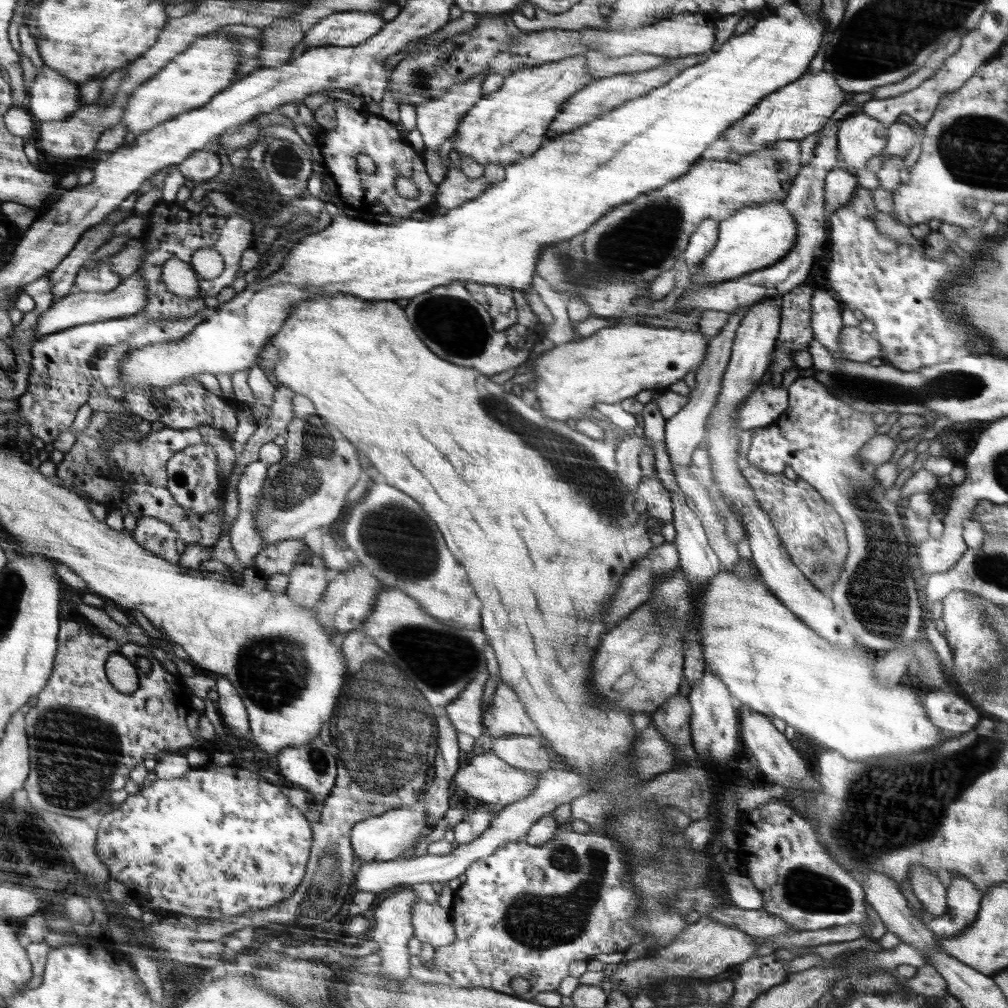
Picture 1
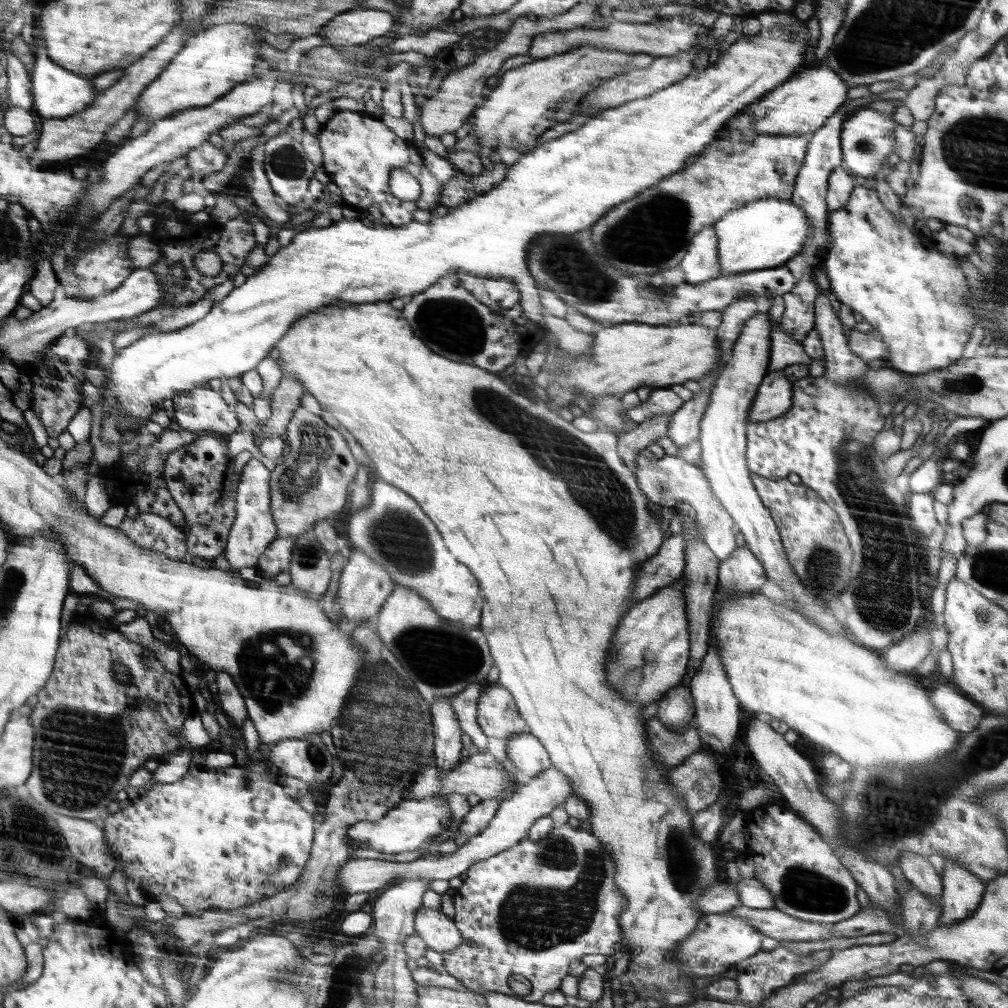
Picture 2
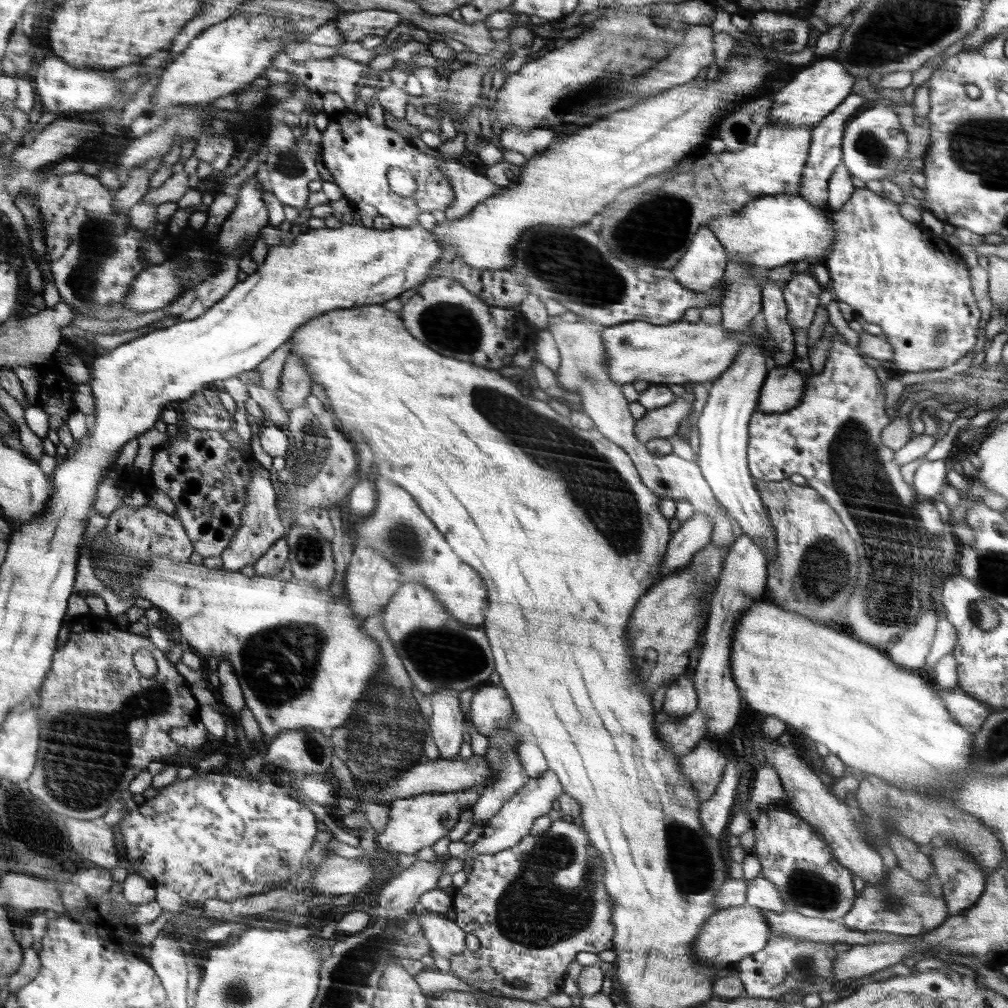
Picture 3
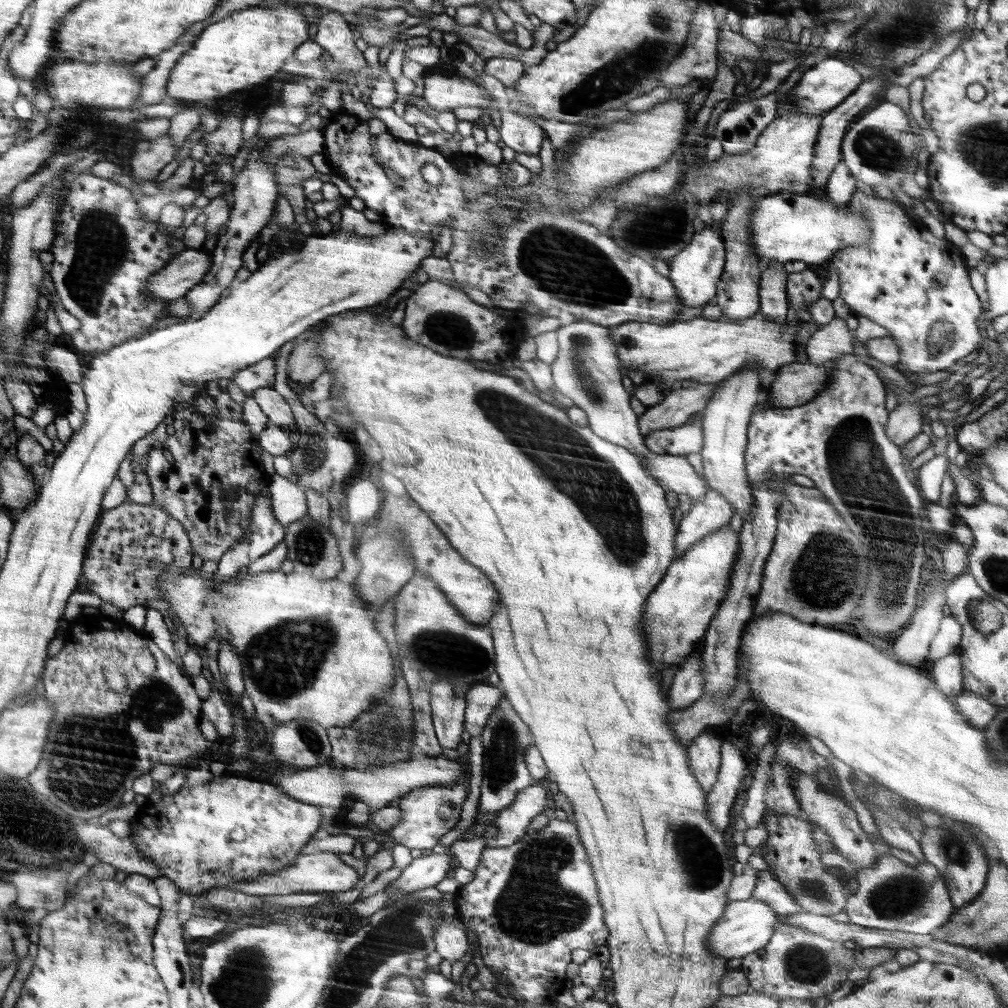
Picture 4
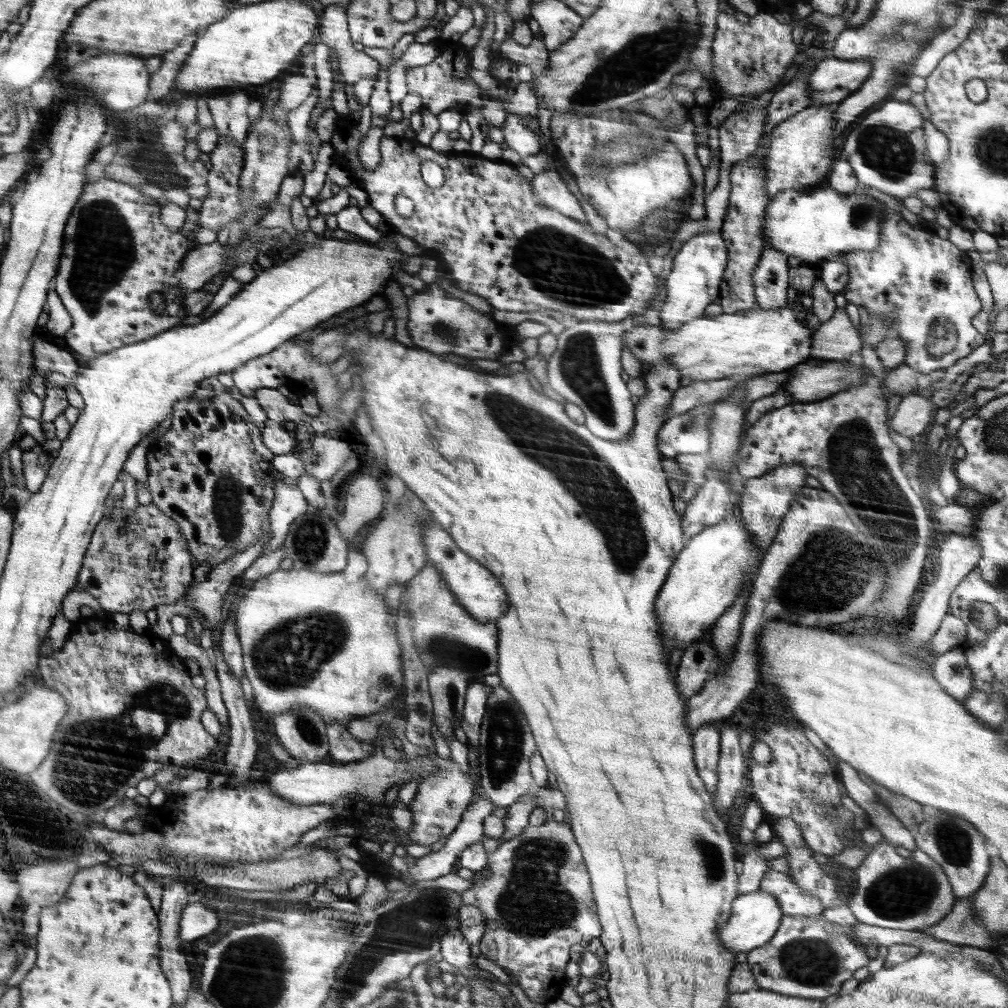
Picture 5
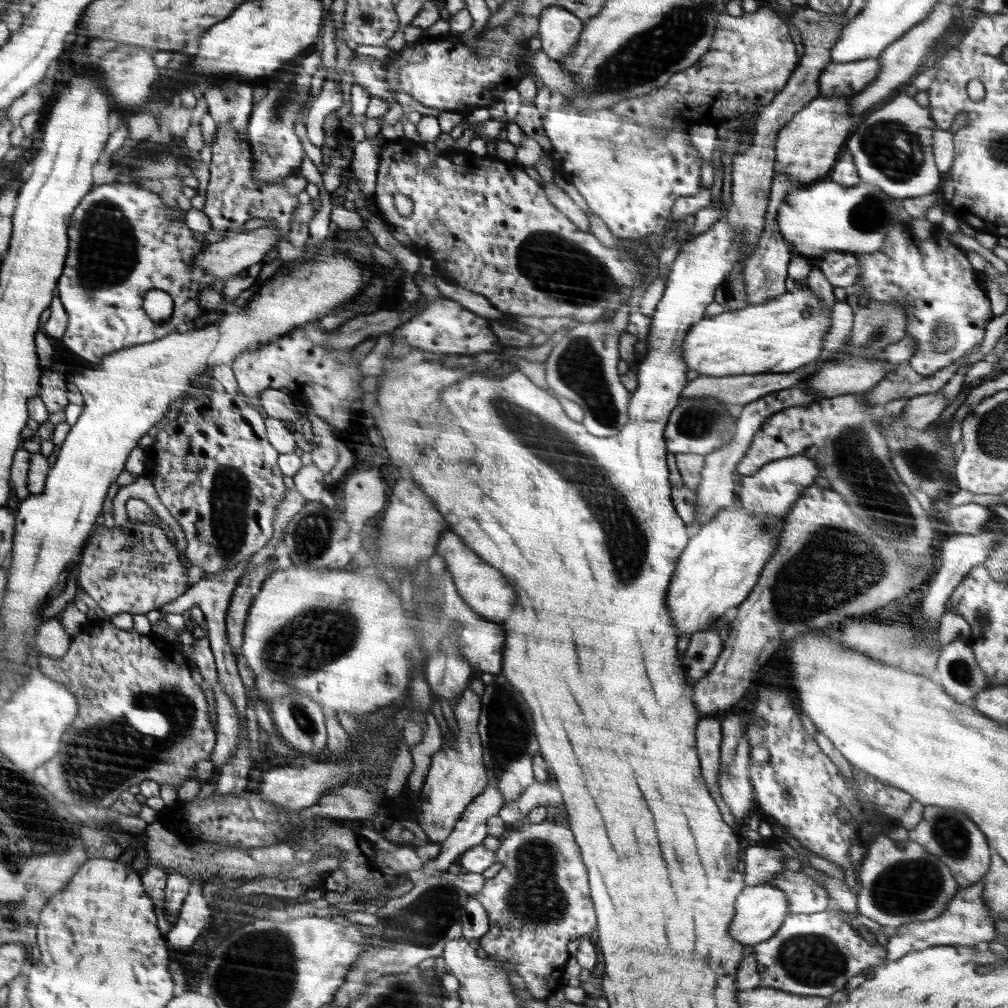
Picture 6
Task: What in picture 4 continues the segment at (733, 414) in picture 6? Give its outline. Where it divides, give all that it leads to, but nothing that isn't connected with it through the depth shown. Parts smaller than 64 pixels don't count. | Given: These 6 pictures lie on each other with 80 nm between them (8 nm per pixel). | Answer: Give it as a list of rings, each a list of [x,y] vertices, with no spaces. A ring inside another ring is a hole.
[[[703,411],[696,412],[692,423],[686,422],[676,428],[652,432],[646,436],[645,445],[658,455],[685,456],[692,452],[700,452],[704,446]]]

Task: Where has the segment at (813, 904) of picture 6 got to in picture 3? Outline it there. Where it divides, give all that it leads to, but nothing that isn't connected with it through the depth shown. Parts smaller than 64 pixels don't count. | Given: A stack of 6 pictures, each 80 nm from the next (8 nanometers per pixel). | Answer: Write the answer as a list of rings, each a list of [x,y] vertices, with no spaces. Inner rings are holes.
[[[762,875],[749,879],[746,887],[746,905],[760,907],[764,912],[788,912],[786,903],[780,898],[777,886]]]

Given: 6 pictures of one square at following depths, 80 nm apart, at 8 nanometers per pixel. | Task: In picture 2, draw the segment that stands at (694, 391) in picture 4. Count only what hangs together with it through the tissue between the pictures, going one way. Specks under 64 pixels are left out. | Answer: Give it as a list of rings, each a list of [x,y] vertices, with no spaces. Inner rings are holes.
[[[654,414],[646,418],[642,424],[638,424],[635,430],[620,436],[618,439],[620,459],[624,460],[632,473],[636,472],[636,462],[634,462],[636,455],[653,444],[657,438],[666,436],[671,416],[672,414]]]

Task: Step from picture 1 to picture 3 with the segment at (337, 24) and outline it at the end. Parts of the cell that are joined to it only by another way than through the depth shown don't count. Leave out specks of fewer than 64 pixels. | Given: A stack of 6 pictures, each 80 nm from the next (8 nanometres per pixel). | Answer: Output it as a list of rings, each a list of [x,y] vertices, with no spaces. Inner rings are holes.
[[[372,9],[338,16],[338,30],[350,42],[361,42],[367,33],[384,37],[390,30],[401,26],[405,26],[403,18],[388,10]]]

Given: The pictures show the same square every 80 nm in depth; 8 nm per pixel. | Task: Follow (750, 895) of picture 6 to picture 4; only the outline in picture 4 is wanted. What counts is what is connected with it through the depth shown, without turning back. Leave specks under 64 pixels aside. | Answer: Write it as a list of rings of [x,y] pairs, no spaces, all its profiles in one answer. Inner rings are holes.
[[[747,898],[744,901],[728,903],[724,910],[724,916],[712,930],[711,937],[708,938],[707,949],[715,956],[728,958],[734,963],[738,963],[747,954],[763,949],[771,941],[778,925],[778,914],[772,911],[768,903],[756,901],[755,898]]]

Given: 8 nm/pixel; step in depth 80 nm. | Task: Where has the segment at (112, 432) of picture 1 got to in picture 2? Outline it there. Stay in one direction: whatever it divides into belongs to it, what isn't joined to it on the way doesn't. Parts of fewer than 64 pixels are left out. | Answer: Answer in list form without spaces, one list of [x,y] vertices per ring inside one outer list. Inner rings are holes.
[[[166,428],[158,437],[158,442],[154,442],[152,446],[138,448],[136,452],[132,452],[128,456],[122,455],[118,462],[103,469],[97,467],[96,461],[93,458],[93,447],[89,441],[86,441],[85,443],[77,444],[74,449],[67,451],[64,459],[61,460],[61,464],[64,471],[74,469],[78,465],[84,465],[84,467],[91,465],[92,475],[99,475],[108,487],[114,486],[114,496],[112,496],[112,499],[121,501],[125,505],[136,505],[137,514],[149,512],[150,514],[160,515],[162,518],[166,518],[172,524],[175,524],[186,534],[187,522],[185,521],[185,516],[178,504],[175,503],[175,500],[170,496],[167,486],[164,486],[165,482],[163,481],[162,472],[168,455],[174,453],[179,447],[184,447],[196,441],[198,435],[204,434],[207,434],[207,432],[198,431],[194,433],[188,430],[171,430]]]

